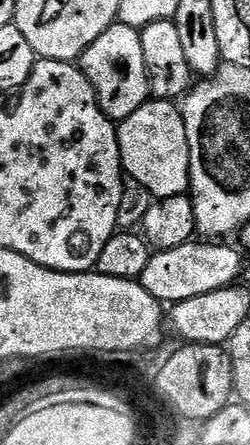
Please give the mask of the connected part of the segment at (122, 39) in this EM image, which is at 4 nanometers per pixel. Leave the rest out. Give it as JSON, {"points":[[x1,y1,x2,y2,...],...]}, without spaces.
{"points":[[117,21,108,27,106,33,80,55,78,66,86,73,90,85,94,85,102,113,110,120,122,121,130,117,134,109,150,98,146,61,142,61,142,41,139,30,131,22]]}

